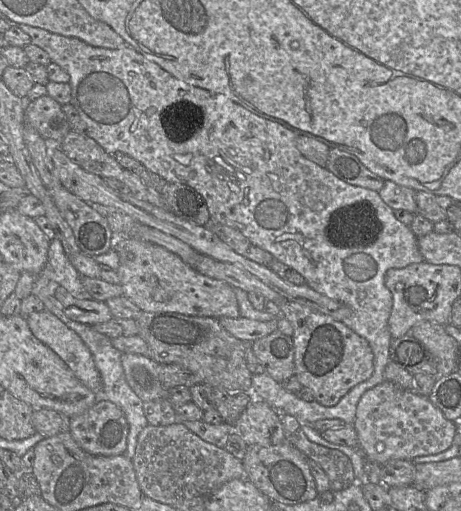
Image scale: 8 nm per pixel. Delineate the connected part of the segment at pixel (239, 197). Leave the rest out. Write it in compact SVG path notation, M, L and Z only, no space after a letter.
M18 23L16 27L27 33L31 38L31 43L42 48L48 53L53 63L58 64L65 70L69 76L69 84L71 86L71 101L70 103L77 109L80 117L86 124L85 133L94 139L104 150L110 155L121 152L139 161L148 171L151 171L162 177L167 183L182 183L196 190L206 201L211 223L219 223L239 230L252 244L268 251L278 261L288 265L289 267L300 273L306 280L306 284L317 292L327 296L330 299L336 300L350 308L350 316L343 320L350 329L366 339L369 343L374 355L374 372L372 376L363 381L341 398L341 400L332 407L325 407L316 401L307 402L300 399L296 394L285 390L280 383L275 381L266 372L263 374L252 375L251 393L257 398L267 402L280 414L290 414L298 419L303 425L302 429L306 437L316 444L338 450L345 454L351 461L354 474L358 483L366 481L366 459L358 448L350 448L347 446L331 443L323 439L319 432L313 428L313 424L322 419L340 419L347 425L353 425L357 405L361 396L369 389L381 384L384 381L384 370L389 362L389 348L391 344L391 333L389 330L388 319L393 306L393 297L391 291L385 285L385 273L390 268L404 268L414 263L421 263L424 258L419 250L418 241L411 228L399 221L394 213L394 210L388 206L379 193L374 190L351 185L330 172L325 167L320 167L316 163L306 159L298 150L295 142L295 131L300 131L290 125L275 119L271 116L266 116L260 113L251 111L244 106L230 100L224 95L210 92L206 89L189 85L171 75L169 72L160 67L157 63L145 58L138 51L126 45L119 49L107 49L102 47L91 46L84 41L66 37L56 33L51 33L45 29L33 27L30 25Z

